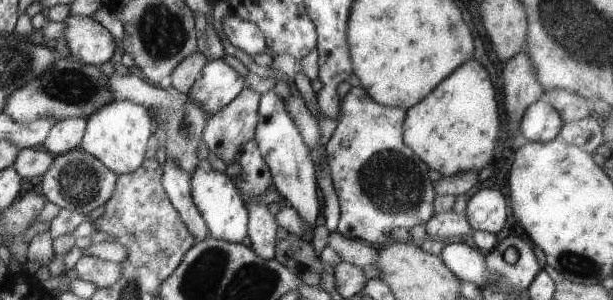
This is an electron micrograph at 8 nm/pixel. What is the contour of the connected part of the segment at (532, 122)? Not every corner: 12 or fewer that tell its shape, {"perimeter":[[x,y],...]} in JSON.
{"perimeter":[[540,99],[525,110],[518,130],[530,142],[558,139],[557,108]]}

